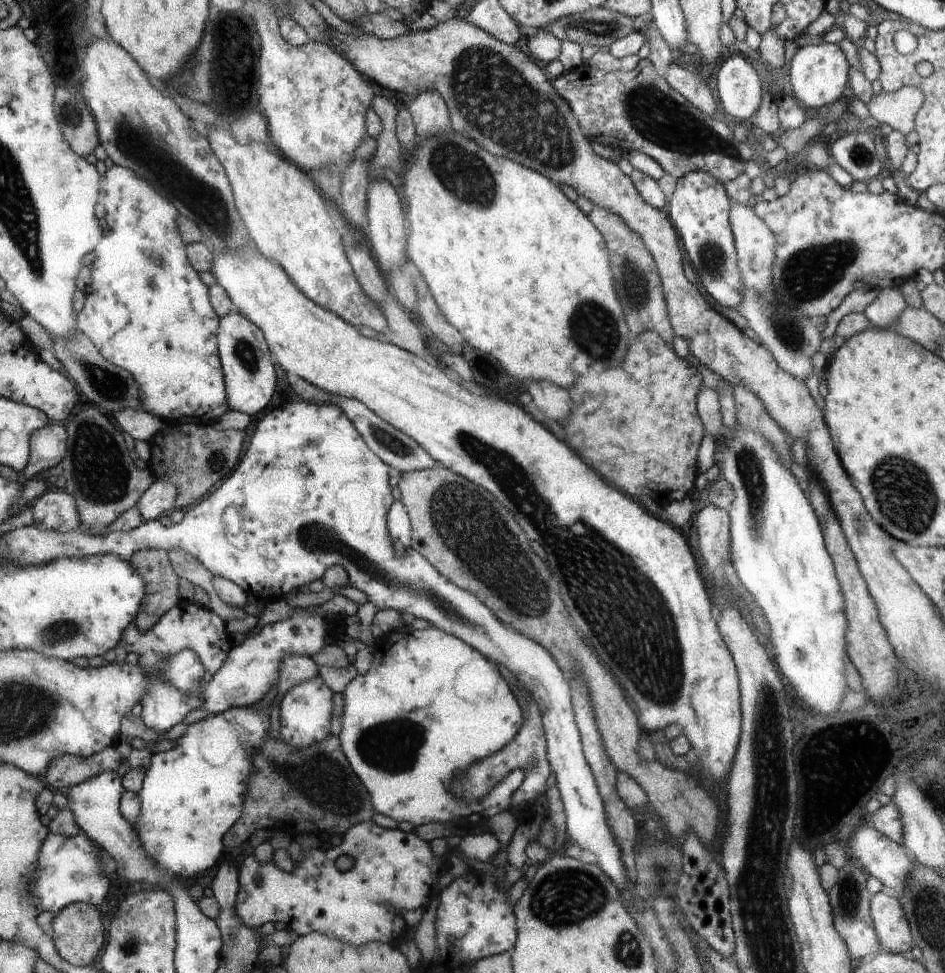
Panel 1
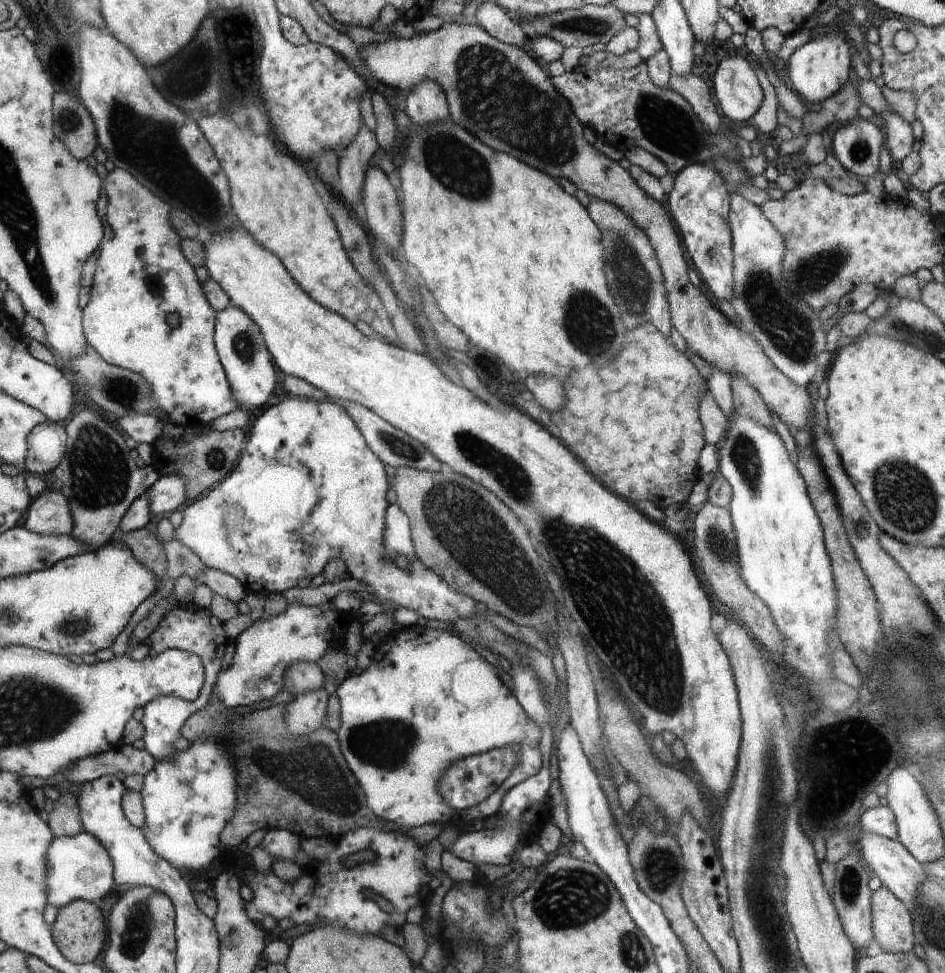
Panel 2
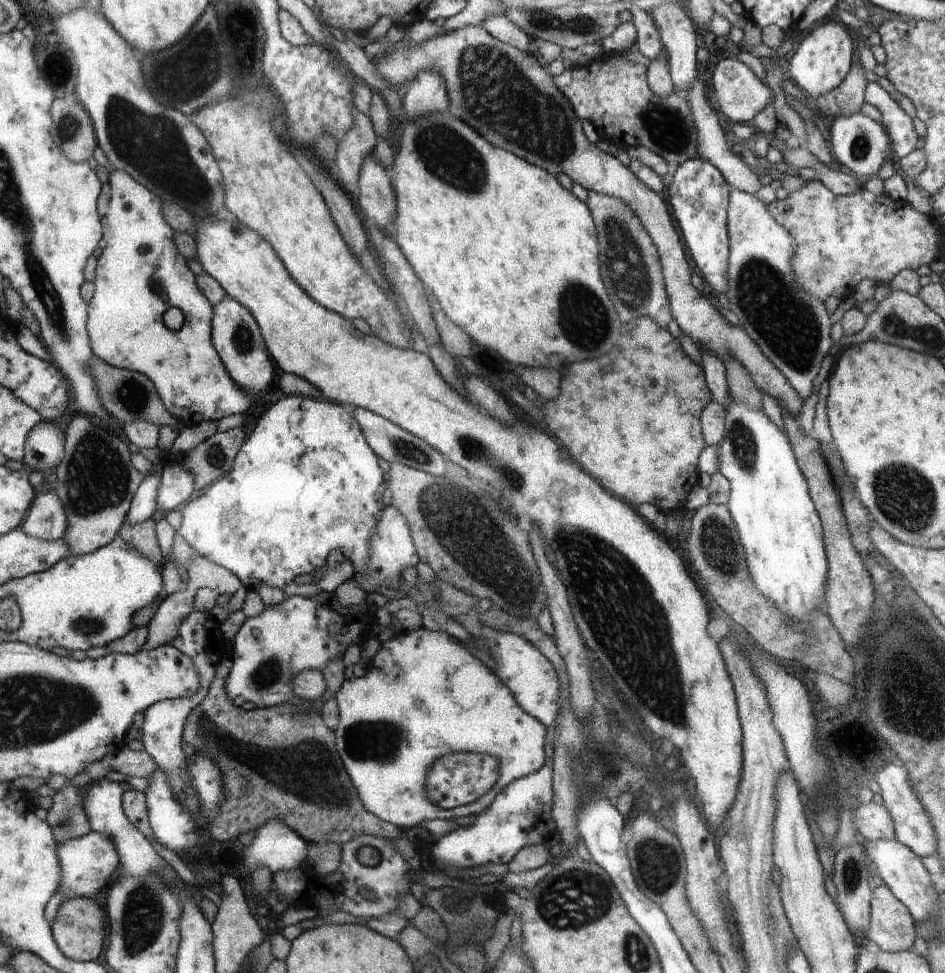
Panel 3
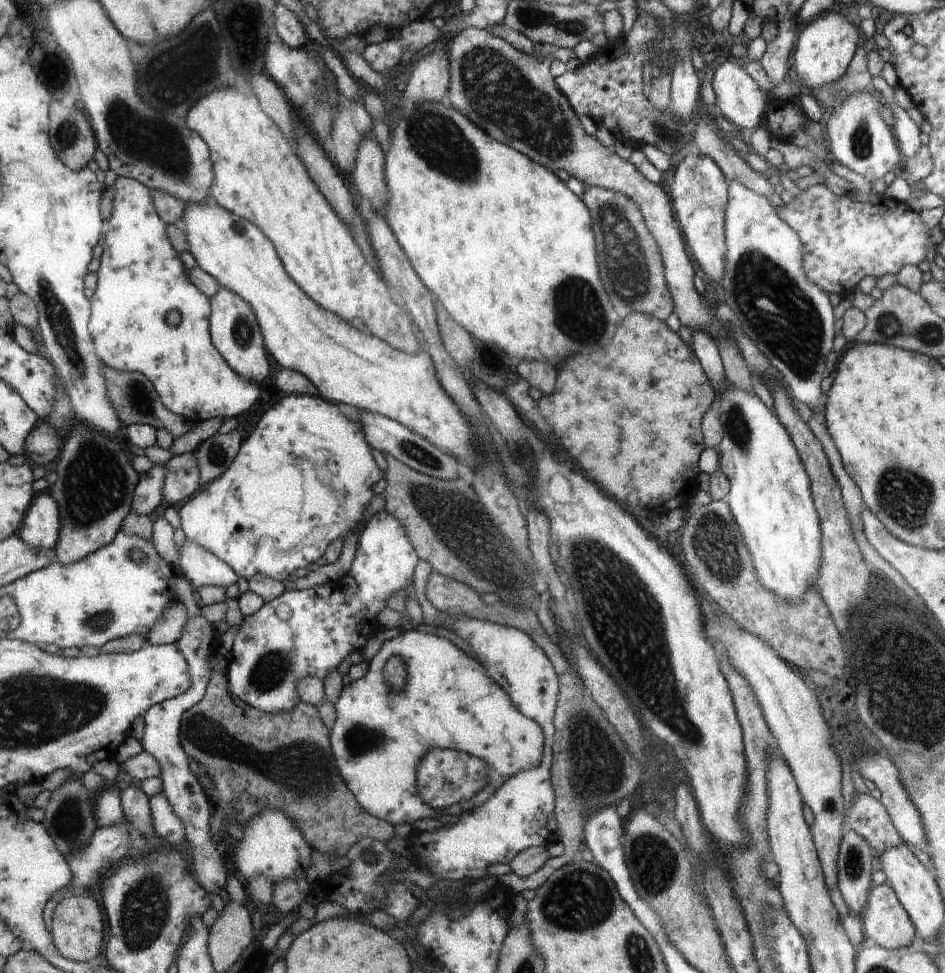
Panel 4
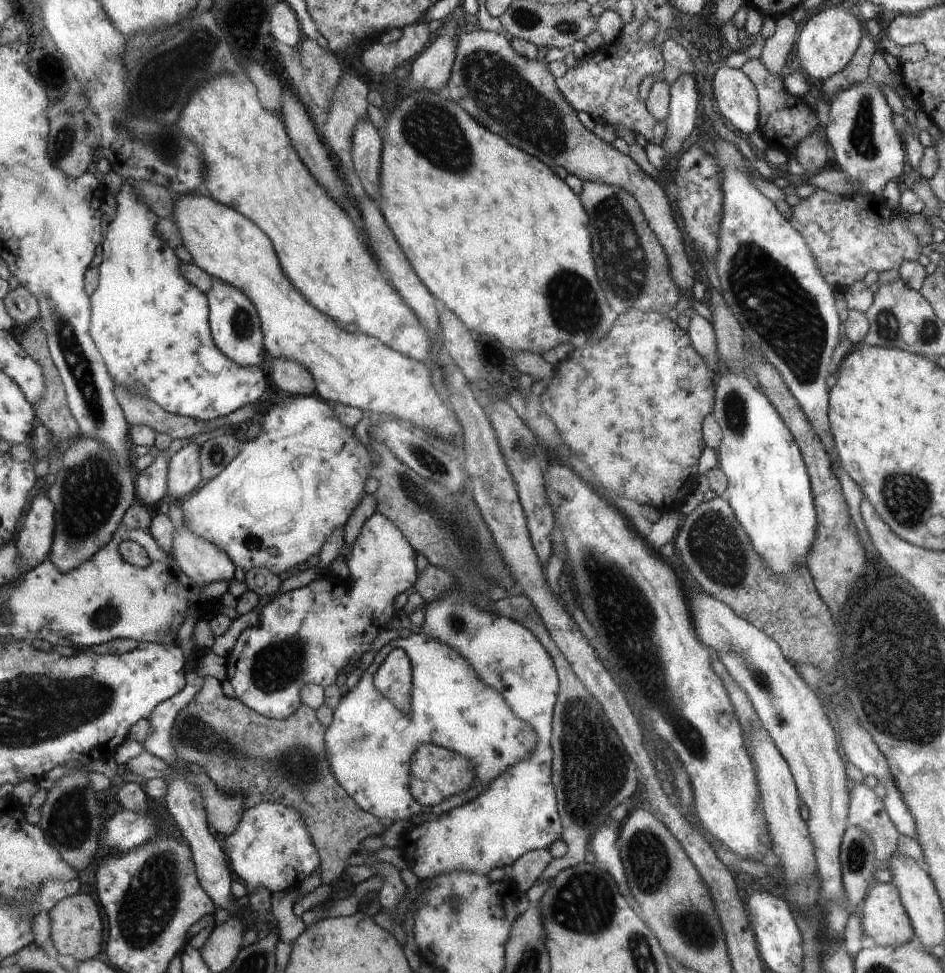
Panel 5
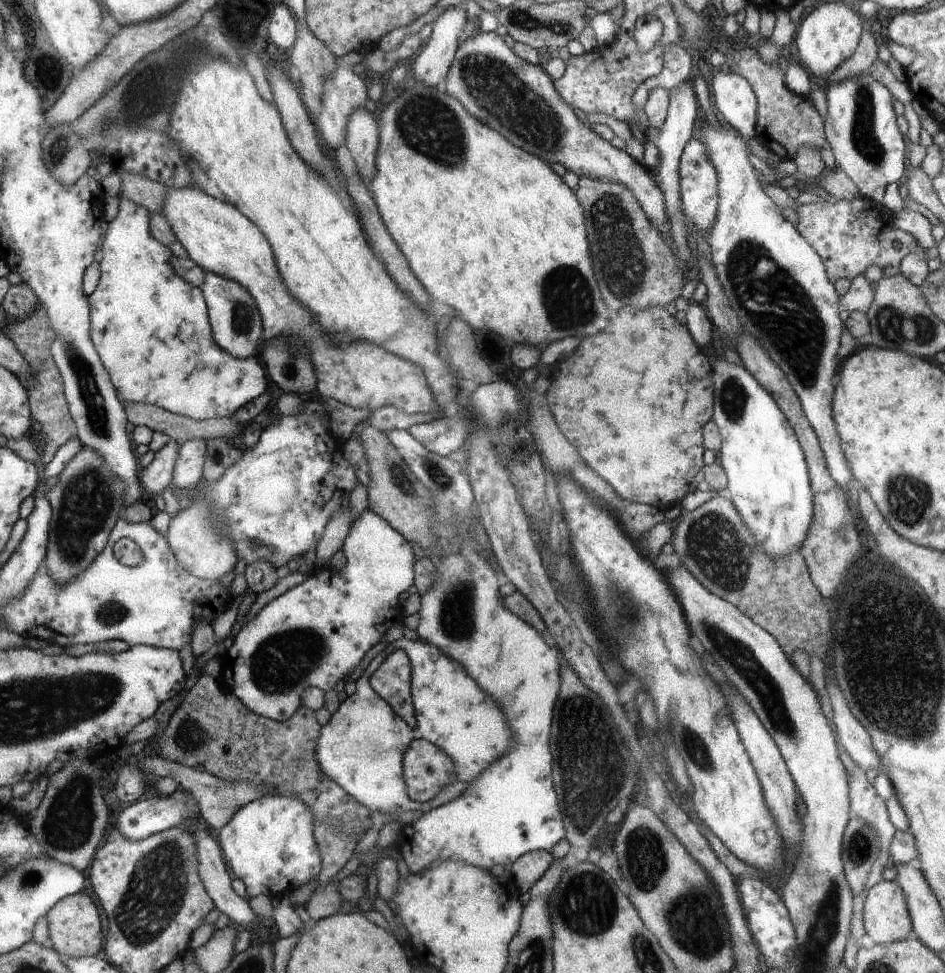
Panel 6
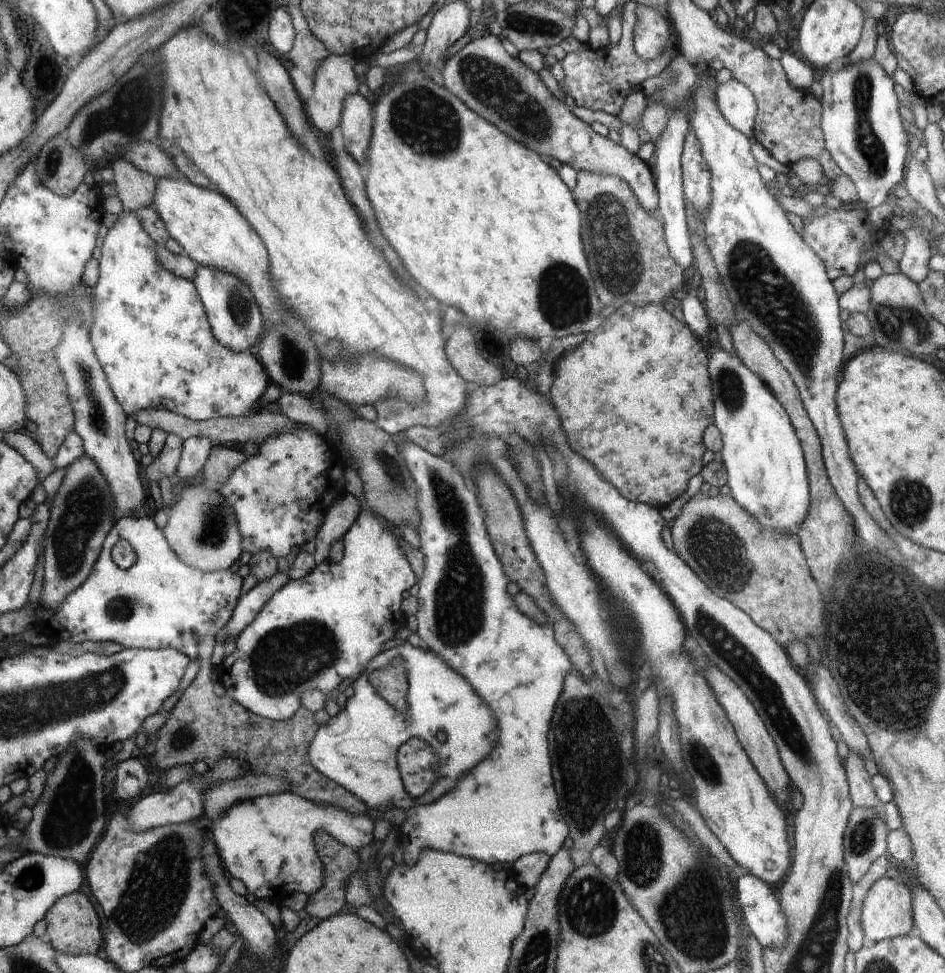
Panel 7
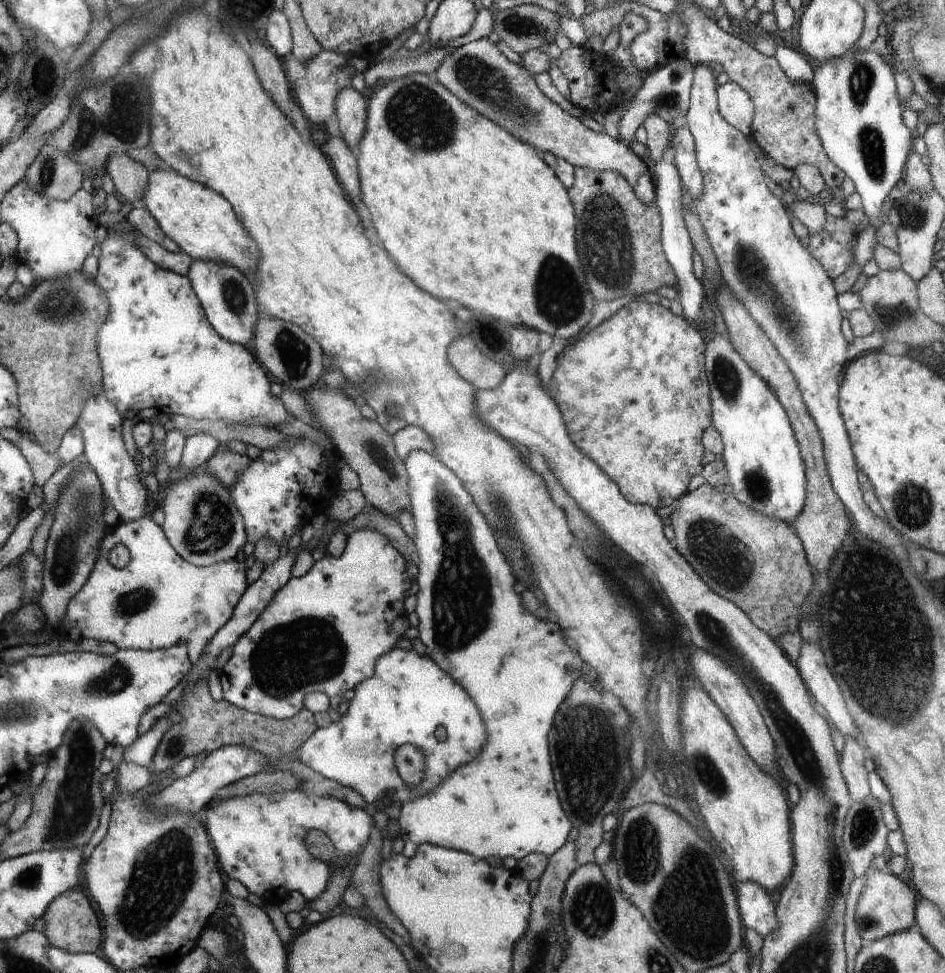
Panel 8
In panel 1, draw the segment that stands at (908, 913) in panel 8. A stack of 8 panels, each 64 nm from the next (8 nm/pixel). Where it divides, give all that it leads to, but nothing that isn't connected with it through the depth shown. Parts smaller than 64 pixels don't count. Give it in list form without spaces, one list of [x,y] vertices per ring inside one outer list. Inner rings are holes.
[[[882,890],[871,895],[870,908],[873,927],[882,947],[890,953],[909,956],[914,947],[913,938],[899,898]]]

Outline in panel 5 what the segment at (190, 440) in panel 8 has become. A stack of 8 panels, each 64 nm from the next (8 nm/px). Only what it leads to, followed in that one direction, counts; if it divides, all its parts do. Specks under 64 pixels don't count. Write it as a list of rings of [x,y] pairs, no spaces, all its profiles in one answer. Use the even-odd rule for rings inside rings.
[[[190,442],[178,450],[168,464],[167,498],[179,502],[181,497],[191,495],[204,480],[200,466],[201,445]]]

